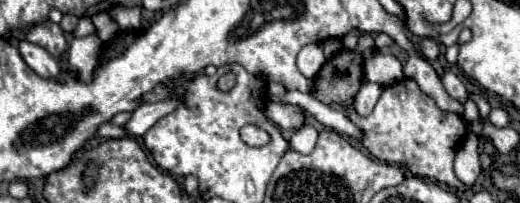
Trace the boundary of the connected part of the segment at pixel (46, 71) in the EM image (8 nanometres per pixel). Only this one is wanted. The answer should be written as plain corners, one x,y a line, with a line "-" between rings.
21,41
19,51
23,51
21,57
25,59
25,63
33,71
37,71
37,75
41,75
43,79
57,79
61,75
61,69
59,69
57,61
43,47
33,45
29,41

